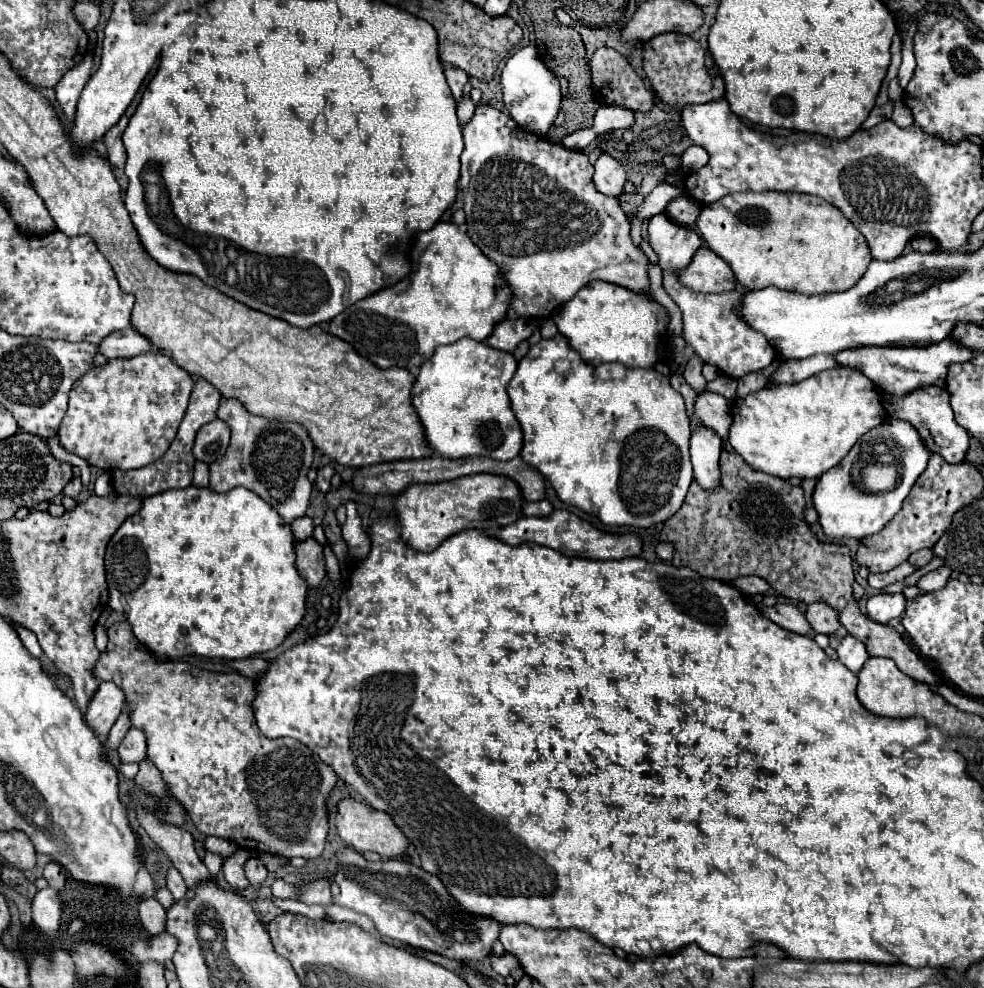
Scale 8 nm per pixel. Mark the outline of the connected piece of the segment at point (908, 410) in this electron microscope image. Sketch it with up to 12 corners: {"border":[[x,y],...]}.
{"border":[[946,388],[902,398],[888,414],[910,422],[930,452],[964,460],[968,432],[956,424]]}

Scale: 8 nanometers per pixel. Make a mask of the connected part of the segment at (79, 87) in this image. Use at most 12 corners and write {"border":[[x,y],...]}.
{"border":[[88,54],[56,84],[56,100],[66,120],[74,120],[76,102],[92,74]]}

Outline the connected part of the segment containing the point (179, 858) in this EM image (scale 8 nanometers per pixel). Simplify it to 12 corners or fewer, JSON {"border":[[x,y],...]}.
{"border":[[138,806],[148,836],[168,854],[188,888],[212,882],[190,832],[160,824]]}

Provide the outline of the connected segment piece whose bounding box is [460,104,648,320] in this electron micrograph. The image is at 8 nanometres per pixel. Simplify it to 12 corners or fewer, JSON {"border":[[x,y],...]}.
{"border":[[476,106],[466,234],[550,318],[584,284],[648,292],[592,164]]}

